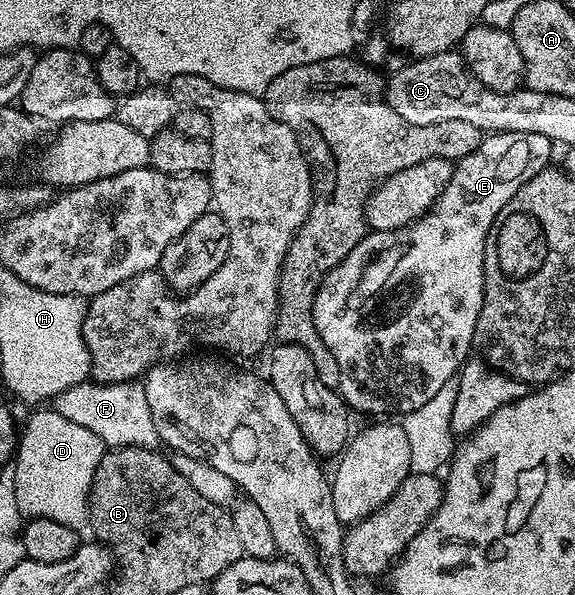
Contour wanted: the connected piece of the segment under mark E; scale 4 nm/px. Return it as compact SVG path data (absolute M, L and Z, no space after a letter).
M500 131L490 133L483 138L482 143L475 151L468 153L464 158L454 163L454 172L440 197L430 206L422 218L415 223L409 223L407 227L392 229L391 231L370 231L340 261L340 265L332 268L318 287L316 301L314 302L314 320L316 329L320 337L324 337L324 345L332 349L332 357L336 357L336 362L340 364L340 394L346 401L347 408L355 412L363 411L366 417L398 417L404 416L409 411L420 409L420 405L425 405L427 401L432 401L444 385L451 382L461 372L463 363L471 354L474 345L474 330L478 314L482 308L482 294L484 293L484 257L486 256L486 239L490 236L490 226L496 221L500 209L512 201L512 197L519 191L524 183L532 181L536 173L547 170L551 166L550 150L552 144L548 137L540 137L540 133L512 133L511 131Z

